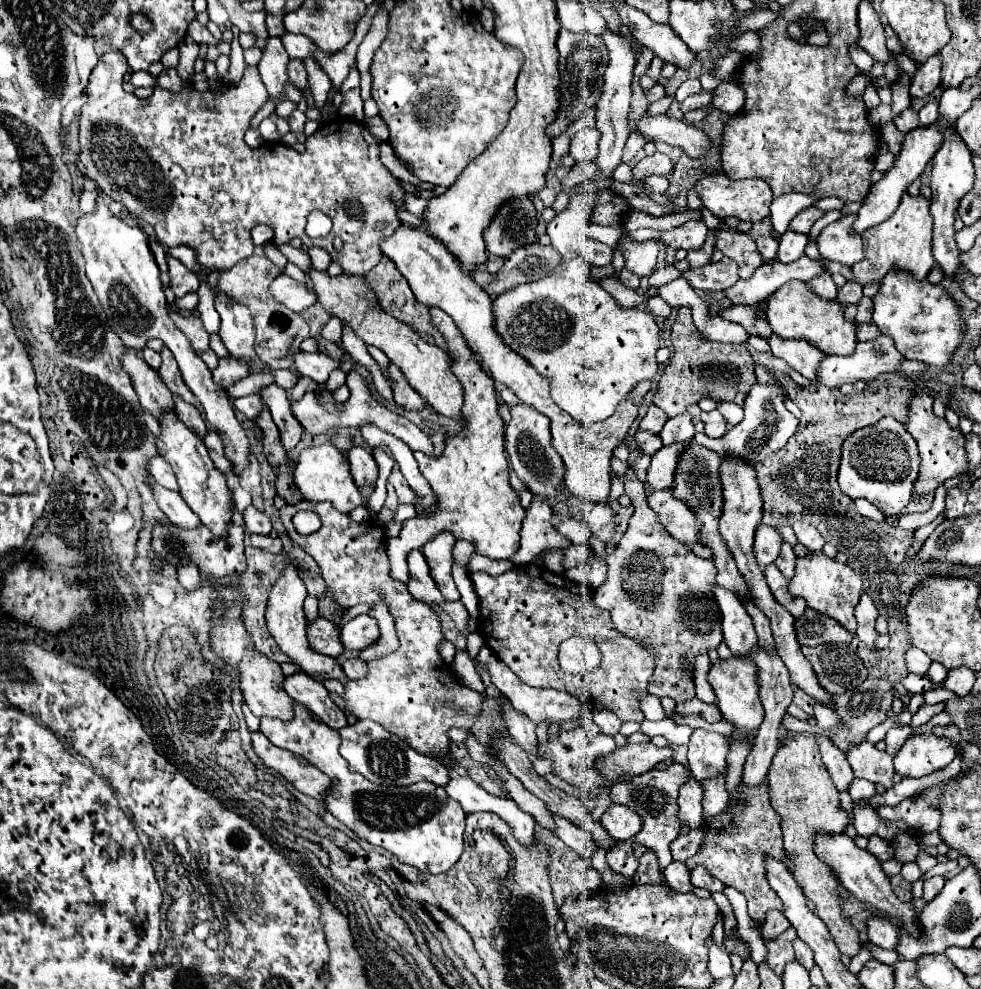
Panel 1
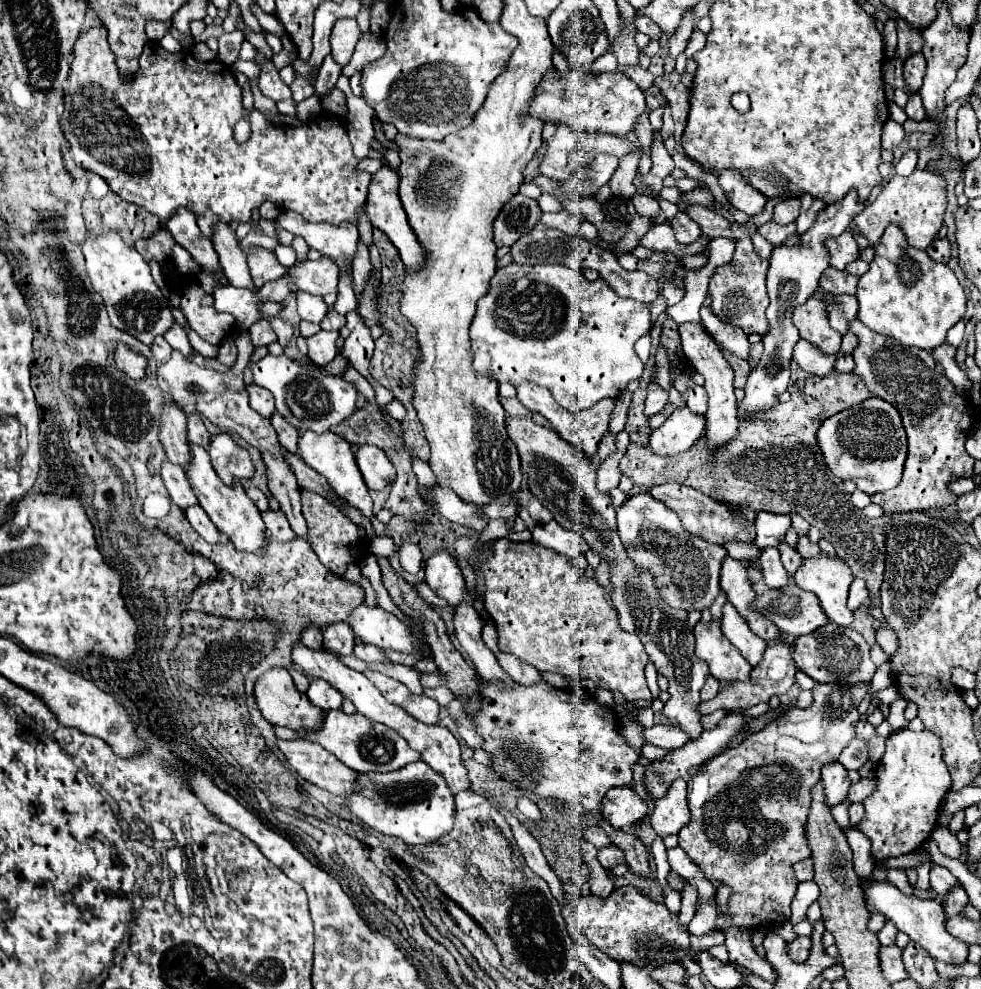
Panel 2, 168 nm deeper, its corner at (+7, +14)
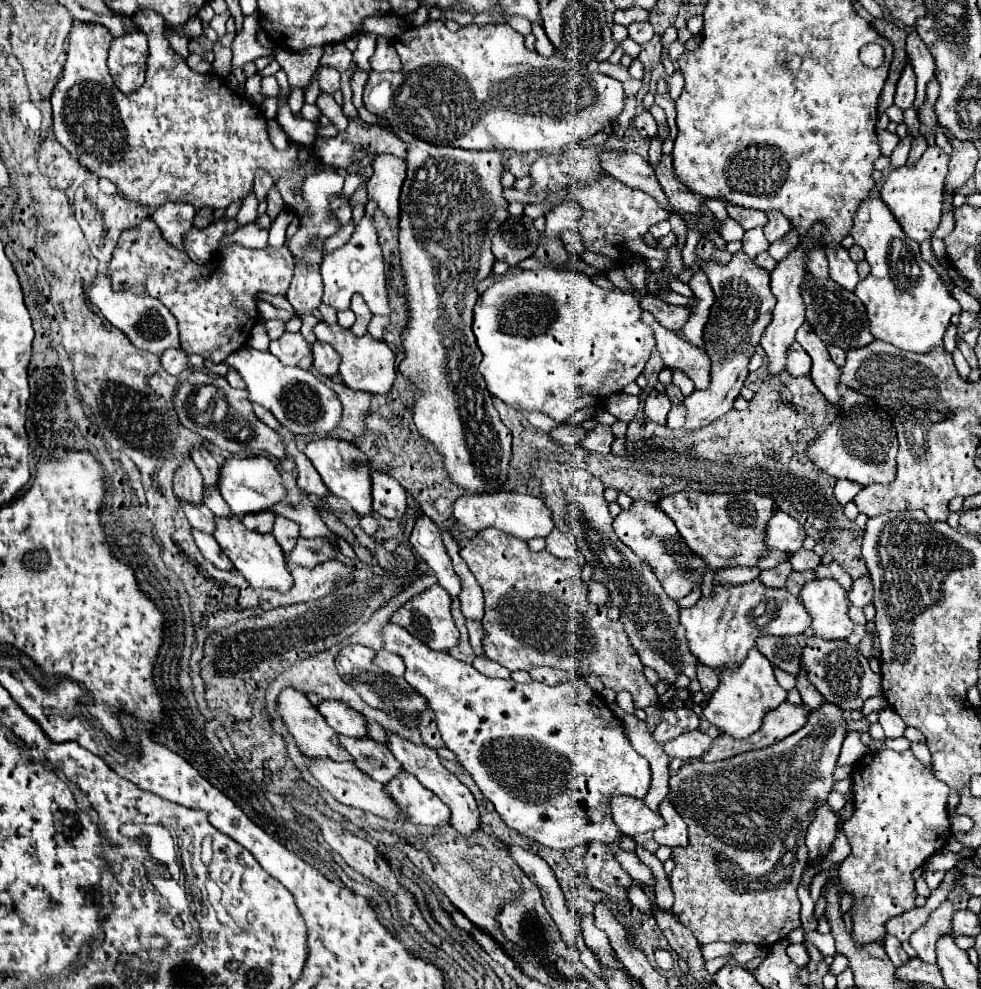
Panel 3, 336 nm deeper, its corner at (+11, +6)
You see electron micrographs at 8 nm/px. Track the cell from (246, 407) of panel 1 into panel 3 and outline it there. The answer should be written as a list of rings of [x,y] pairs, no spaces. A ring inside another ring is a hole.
[[[253,406],[253,410],[255,410],[257,418],[259,418],[263,424],[267,424],[269,428],[273,428],[273,430],[279,430],[279,428],[281,428],[279,422],[275,420],[275,416],[273,416],[267,408],[263,408],[263,406]]]

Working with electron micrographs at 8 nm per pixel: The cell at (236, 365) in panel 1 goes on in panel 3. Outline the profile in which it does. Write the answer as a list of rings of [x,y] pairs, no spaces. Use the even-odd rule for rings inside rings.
[[[269,320],[269,322],[265,322],[265,330],[267,330],[269,340],[277,340],[285,332],[285,324],[279,320]]]

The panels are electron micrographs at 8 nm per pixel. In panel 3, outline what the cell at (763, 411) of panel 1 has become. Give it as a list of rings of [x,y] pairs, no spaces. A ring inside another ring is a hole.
[[[815,222],[811,226],[811,230],[803,236],[803,240],[783,260],[779,260],[775,270],[771,272],[771,292],[775,294],[777,304],[773,308],[771,324],[767,326],[767,330],[763,332],[763,338],[761,338],[761,346],[767,354],[767,370],[771,376],[779,376],[779,372],[785,370],[787,350],[791,348],[791,342],[795,342],[797,328],[805,322],[805,306],[803,306],[803,298],[801,298],[801,286],[809,276],[809,270],[807,270],[809,258],[807,256],[811,250],[815,250],[819,246],[819,242],[823,240],[823,234],[825,234],[825,224]]]

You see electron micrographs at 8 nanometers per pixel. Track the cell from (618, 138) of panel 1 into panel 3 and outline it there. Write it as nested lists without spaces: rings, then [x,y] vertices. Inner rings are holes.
[[[511,268],[505,276],[491,274],[479,284],[479,300],[473,308],[473,334],[477,338],[477,346],[483,352],[483,360],[479,364],[479,372],[485,378],[487,390],[491,396],[503,400],[509,406],[521,406],[525,410],[533,412],[543,412],[551,416],[555,422],[567,422],[571,414],[579,408],[595,408],[601,406],[611,394],[621,392],[627,384],[635,382],[637,376],[643,372],[645,362],[649,360],[649,354],[655,348],[655,338],[651,328],[647,328],[641,320],[641,308],[633,292],[623,292],[619,288],[613,290],[603,290],[595,286],[583,272],[579,270],[553,270],[553,268],[539,268],[539,270],[521,270],[521,268]]]

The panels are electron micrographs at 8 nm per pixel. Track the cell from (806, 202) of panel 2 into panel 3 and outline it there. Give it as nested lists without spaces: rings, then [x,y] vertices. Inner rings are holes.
[[[789,230],[781,240],[773,242],[767,252],[769,252],[775,260],[779,260],[779,258],[783,258],[793,246],[797,246],[797,242],[799,242],[799,236],[795,236],[795,230]]]

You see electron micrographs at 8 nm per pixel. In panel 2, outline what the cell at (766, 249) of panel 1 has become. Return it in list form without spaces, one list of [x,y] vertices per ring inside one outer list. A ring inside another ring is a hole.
[[[753,234],[751,238],[753,238],[753,244],[755,244],[755,252],[757,252],[761,258],[769,260],[769,258],[771,258],[771,250],[773,250],[773,246],[771,246],[763,236],[759,236],[759,234]]]

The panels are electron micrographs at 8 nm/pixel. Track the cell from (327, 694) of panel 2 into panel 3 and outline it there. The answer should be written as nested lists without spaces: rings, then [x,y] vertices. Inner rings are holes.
[[[323,700],[323,702],[317,704],[317,710],[321,712],[321,716],[327,720],[327,724],[335,732],[345,734],[345,736],[353,736],[353,738],[367,736],[363,714],[355,712],[345,702],[339,702],[339,700]]]

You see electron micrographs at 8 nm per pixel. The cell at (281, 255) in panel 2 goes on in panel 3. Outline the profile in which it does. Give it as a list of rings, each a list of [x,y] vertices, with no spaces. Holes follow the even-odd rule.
[[[283,210],[283,212],[277,216],[277,220],[271,224],[271,228],[269,228],[269,244],[271,244],[273,248],[281,248],[281,246],[285,244],[285,230],[287,230],[291,218],[293,218],[293,212]]]

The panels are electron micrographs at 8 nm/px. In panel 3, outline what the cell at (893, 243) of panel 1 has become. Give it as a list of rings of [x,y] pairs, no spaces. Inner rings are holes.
[[[929,146],[915,166],[901,166],[893,170],[879,190],[881,200],[891,210],[895,220],[901,224],[907,238],[919,244],[933,236],[943,216],[943,188],[945,188],[947,166],[949,156],[939,146]]]

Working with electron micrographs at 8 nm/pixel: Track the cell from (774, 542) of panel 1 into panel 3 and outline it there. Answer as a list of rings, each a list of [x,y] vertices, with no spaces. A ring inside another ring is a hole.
[[[777,510],[767,522],[765,542],[769,550],[781,550],[791,554],[803,546],[803,540],[805,540],[803,526],[799,526],[799,522],[793,520],[789,514]]]

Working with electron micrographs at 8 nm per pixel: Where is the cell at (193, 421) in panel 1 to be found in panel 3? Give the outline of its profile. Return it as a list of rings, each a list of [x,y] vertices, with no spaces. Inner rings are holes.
[[[197,446],[197,448],[193,448],[191,456],[193,456],[199,472],[203,474],[205,486],[215,486],[217,484],[217,474],[219,474],[219,464],[211,456],[211,452],[207,448],[203,448],[203,446]]]

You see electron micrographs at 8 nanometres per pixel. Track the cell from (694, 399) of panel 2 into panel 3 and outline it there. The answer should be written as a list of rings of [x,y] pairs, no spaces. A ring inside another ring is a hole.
[[[673,370],[673,372],[675,372],[675,374],[673,374],[673,384],[679,386],[679,390],[681,390],[683,396],[689,396],[689,394],[695,390],[691,378],[689,378],[687,374],[683,374],[681,370]]]

